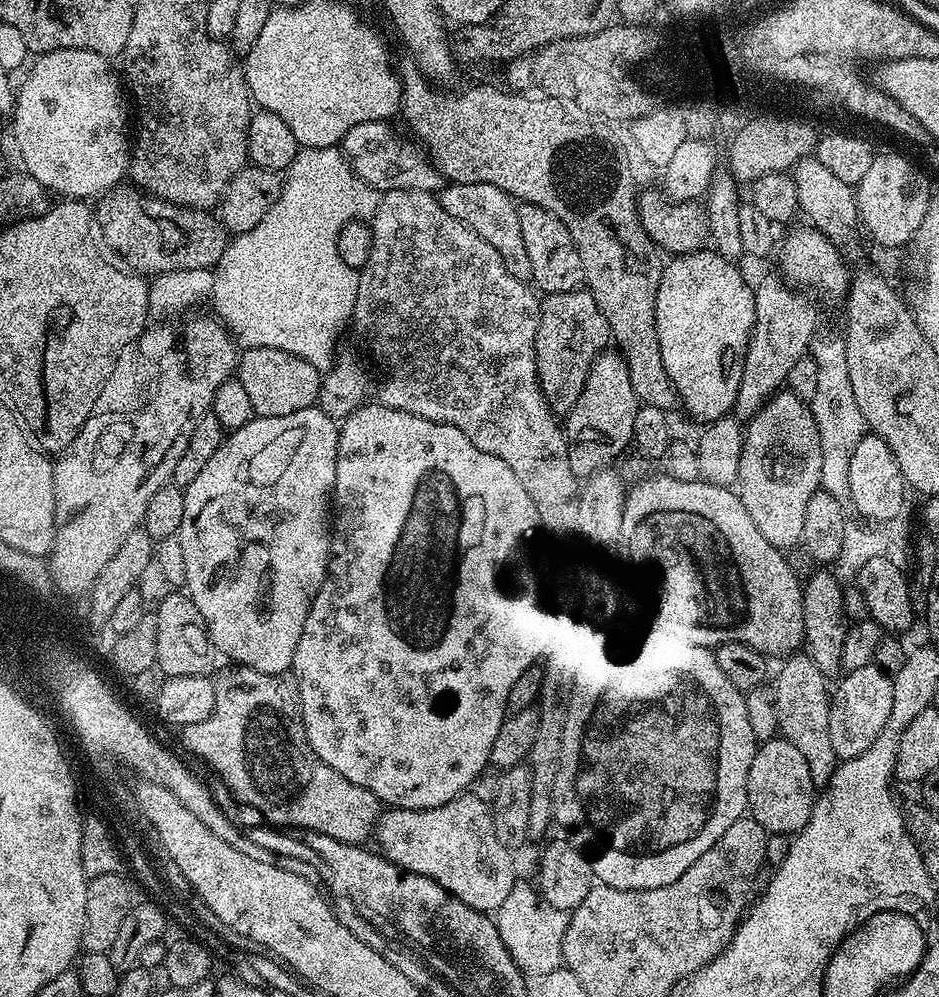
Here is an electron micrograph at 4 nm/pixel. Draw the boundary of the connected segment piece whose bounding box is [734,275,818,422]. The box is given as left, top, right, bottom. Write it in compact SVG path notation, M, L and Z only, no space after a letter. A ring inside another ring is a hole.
M776 276L762 277L760 285L757 283L754 288L754 326L734 409L735 415L744 422L762 410L769 396L775 396L787 385L790 370L809 351L812 337L818 332L816 308L804 297L807 295Z

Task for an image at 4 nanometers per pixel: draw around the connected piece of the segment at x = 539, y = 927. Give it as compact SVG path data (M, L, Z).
M524 880L516 882L502 906L494 913L496 929L506 950L510 951L511 960L519 966L521 973L534 980L539 980L563 965L560 942L565 940L570 916L569 912L543 906L537 889Z

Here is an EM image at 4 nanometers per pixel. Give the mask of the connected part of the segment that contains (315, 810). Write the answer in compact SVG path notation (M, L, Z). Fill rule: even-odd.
M228 666L221 676L215 677L216 681L216 705L210 714L210 718L206 718L206 722L198 722L192 724L189 728L183 729L184 744L197 756L200 760L205 760L214 771L220 775L220 780L241 800L244 804L249 804L256 812L261 812L266 819L272 824L281 824L284 828L300 828L304 832L321 832L330 838L334 838L343 844L359 844L363 845L364 840L373 835L374 825L380 818L382 805L379 798L374 794L370 794L370 790L366 790L362 786L358 786L354 782L350 782L346 778L342 778L342 774L338 774L338 770L330 770L330 766L326 766L326 762L322 762L322 758L318 758L318 754L314 754L314 750L310 746L310 742L306 738L306 728L302 722L302 714L300 713L300 695L296 689L296 681L291 675L281 674L262 674L253 668L243 666Z

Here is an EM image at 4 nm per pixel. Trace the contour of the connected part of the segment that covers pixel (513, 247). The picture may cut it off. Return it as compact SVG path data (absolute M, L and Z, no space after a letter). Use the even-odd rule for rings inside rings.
M466 182L465 184L445 183L438 199L440 205L454 218L458 218L478 234L478 238L486 238L498 254L502 254L502 262L506 262L506 270L514 274L514 278L531 281L530 258L526 255L526 245L522 242L522 226L518 226L517 201L498 186L490 186L482 182Z

